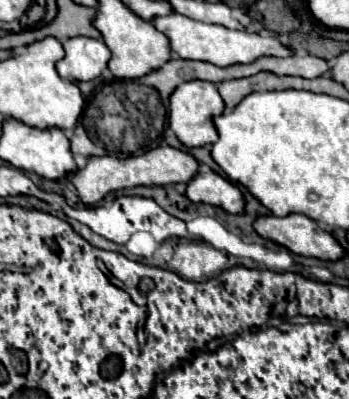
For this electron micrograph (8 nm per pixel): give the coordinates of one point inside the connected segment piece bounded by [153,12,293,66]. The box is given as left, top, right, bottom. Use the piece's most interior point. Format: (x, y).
(191, 40)

